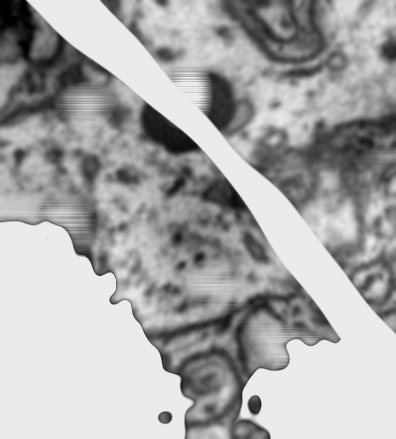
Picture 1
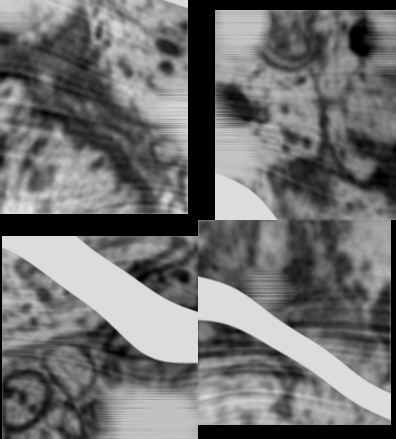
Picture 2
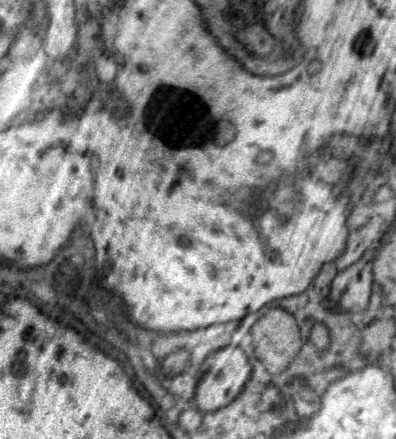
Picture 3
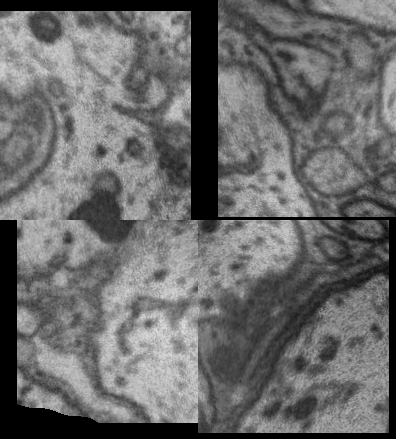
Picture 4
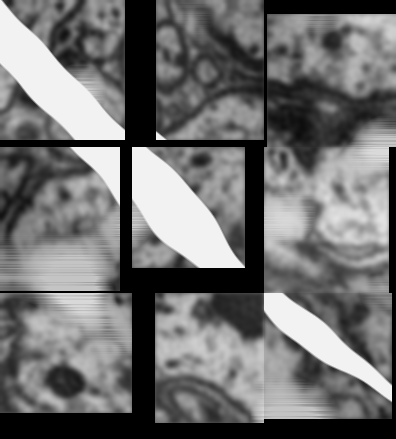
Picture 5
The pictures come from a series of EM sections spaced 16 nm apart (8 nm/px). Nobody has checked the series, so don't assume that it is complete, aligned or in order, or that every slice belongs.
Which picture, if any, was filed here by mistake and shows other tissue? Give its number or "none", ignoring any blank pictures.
none

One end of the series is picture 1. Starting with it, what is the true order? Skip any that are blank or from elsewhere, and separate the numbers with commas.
1, 3, 4, 2, 5

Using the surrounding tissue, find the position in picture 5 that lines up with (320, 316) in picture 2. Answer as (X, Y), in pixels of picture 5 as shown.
(312, 291)

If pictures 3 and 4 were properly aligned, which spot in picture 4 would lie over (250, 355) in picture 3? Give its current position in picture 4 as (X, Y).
(349, 198)

